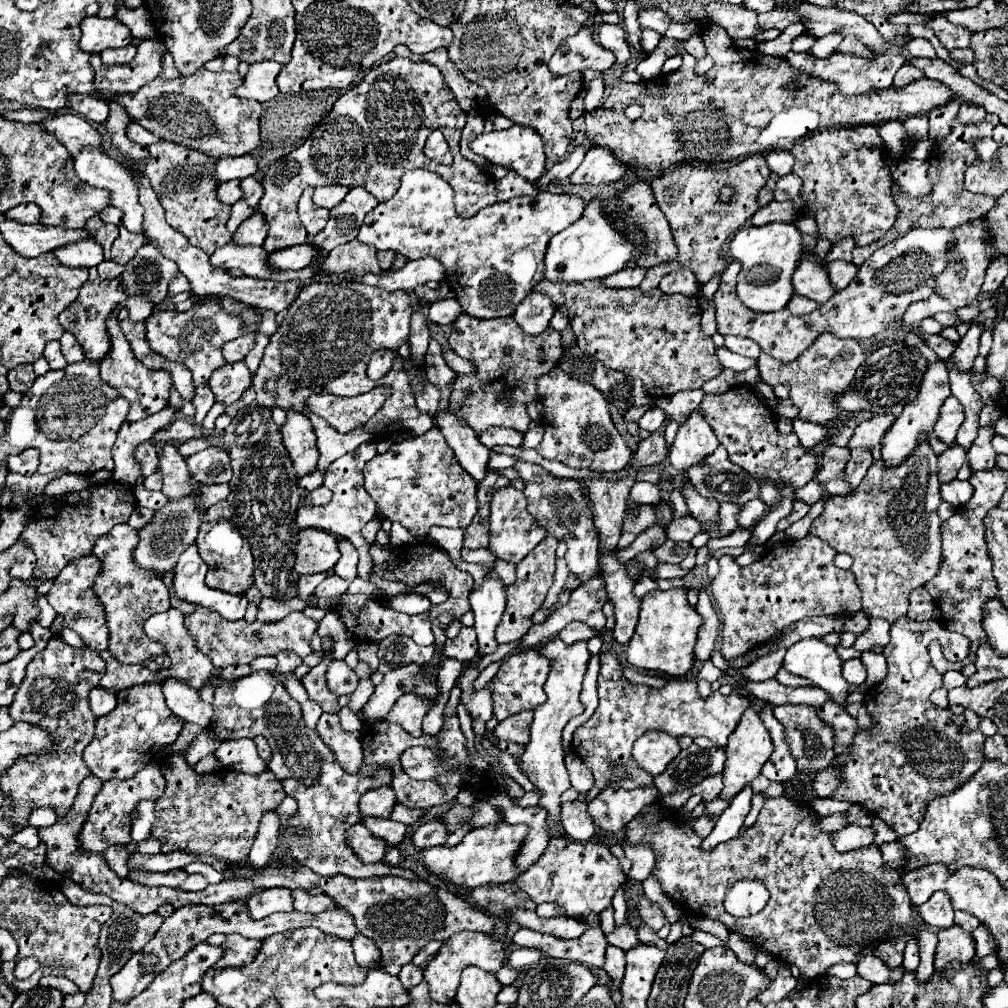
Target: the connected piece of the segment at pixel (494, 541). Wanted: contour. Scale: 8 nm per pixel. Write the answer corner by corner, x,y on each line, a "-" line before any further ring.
513,485
495,489
491,493
491,505
489,505
489,551
495,553
503,561
519,563
543,537
545,529
527,513
527,501
523,491
517,491

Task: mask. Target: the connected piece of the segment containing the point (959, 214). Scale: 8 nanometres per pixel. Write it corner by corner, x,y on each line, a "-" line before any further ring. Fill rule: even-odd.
953,121
953,127
951,127
951,135
945,137
935,149
941,149
941,151
933,151
931,155
931,167
929,167
929,179
931,179
931,193
925,195
925,197
905,197
903,193
893,193
893,201
899,209
899,215
897,215
897,221
895,225
889,229
889,233
881,239
881,241
875,241
873,245
869,247
855,247
853,249
853,263
859,267
863,265
869,255
891,243
893,239
897,239
899,235
903,235
905,231
909,231
911,227
915,225
921,225
921,227
957,227
965,221
971,221
971,219
983,219
991,209
993,205
997,203
997,199
993,197
987,197
987,195
973,195
965,189
963,185
963,173
973,165
973,161
977,161
977,147
975,147
975,141
977,137
987,137
991,135
991,123
977,123
977,125
965,125
961,121

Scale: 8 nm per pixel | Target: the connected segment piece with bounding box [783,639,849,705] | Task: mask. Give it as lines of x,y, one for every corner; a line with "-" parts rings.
803,639
791,645
783,659
783,669
797,677
805,677
811,685
829,693
829,699
837,705
847,705
849,683
841,677
841,659
835,647
821,639

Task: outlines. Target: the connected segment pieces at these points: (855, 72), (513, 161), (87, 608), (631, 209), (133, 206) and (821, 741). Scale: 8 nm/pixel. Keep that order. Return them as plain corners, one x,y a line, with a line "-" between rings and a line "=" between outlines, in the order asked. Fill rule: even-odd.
891,49
885,55
875,55
873,61
867,61
863,57
847,57
847,55
839,55
839,53
833,53
829,59
815,59
815,57
811,57
811,53
793,53
793,51
789,51
785,55
785,61
801,73
807,73
811,77
835,83
837,89
841,91
841,95
851,97
851,95
863,95
871,89
887,89
889,83
895,77
897,69
905,63
905,53
901,53
901,49
899,51
=
513,125
507,131
489,131
489,133
481,133
473,143
471,149
477,155
483,155
485,159
489,159
493,165
505,165
513,171
517,171
521,177
525,177
527,181
535,183
543,173
545,173
545,153
543,153
543,141
541,135
535,129
529,127
521,127
521,125
=
87,555
81,557
77,561
71,561
55,579
51,591
47,593
47,601
49,605
65,617
65,627
73,629
77,635
83,637
83,641
87,643
89,649
93,651
103,651
109,645
109,631
105,625
105,611
103,605
99,603
99,599
93,593
93,579
95,575
101,571
101,563
95,555
=
635,183
621,193
623,203
627,205
627,225
637,225
645,231
645,245
649,249
641,251
637,265
651,269
661,263
677,259
677,247
669,231
669,223
661,209
655,205
655,197
649,183
=
83,149
81,153
77,153
77,157
73,157
73,161
75,161
75,171
77,171
81,181
85,181
93,187
111,191
111,205
121,207
125,213
123,225
131,233
145,235
145,231
143,231
143,209
141,209
141,203
137,201
137,181
133,181
133,177
129,177
129,169
125,169
125,165
121,165
111,155
101,153
101,149
=
781,705
781,707
773,707
773,713
785,729
785,741
791,747
791,755
795,757
799,771
813,775
815,771
829,767
829,763
835,755
833,753
833,735
831,735
831,727
825,725
817,717
815,709
811,709
807,705

